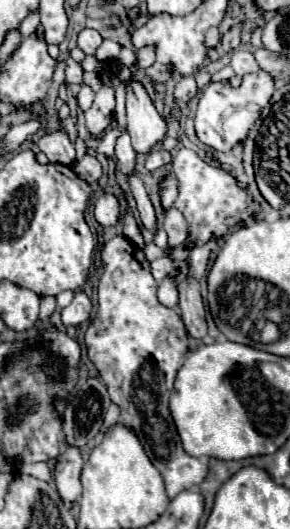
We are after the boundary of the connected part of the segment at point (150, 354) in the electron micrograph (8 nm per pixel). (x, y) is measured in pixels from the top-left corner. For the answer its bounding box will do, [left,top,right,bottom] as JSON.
[85,236,207,498]

